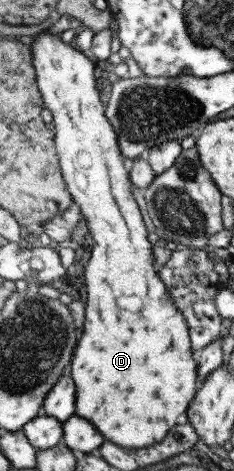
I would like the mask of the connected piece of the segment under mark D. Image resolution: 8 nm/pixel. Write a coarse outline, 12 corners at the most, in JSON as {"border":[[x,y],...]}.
{"border":[[29,45],[89,245],[74,414],[156,444],[196,365],[94,67]]}

